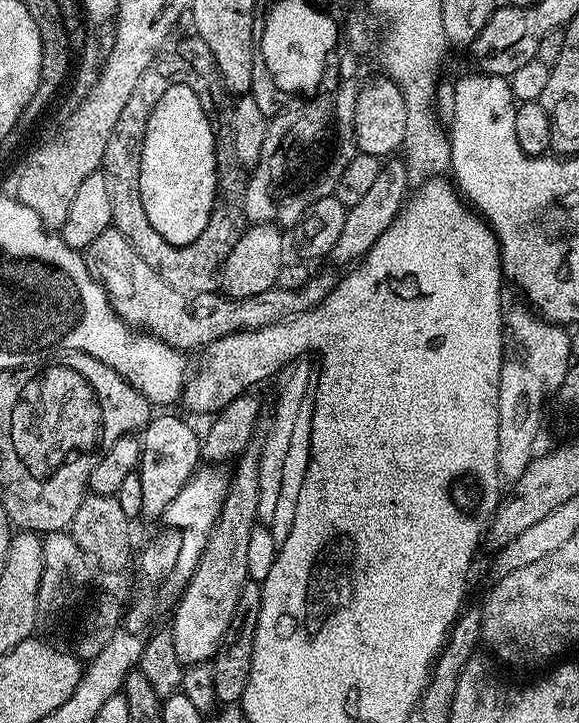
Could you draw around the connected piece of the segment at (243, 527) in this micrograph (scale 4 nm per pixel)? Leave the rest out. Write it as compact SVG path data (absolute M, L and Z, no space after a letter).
M245 448L239 453L236 462L236 477L231 477L222 510L208 536L196 573L181 592L171 617L170 631L174 638L174 650L178 650L178 658L185 666L203 664L215 657L220 641L224 639L224 632L236 616L240 589L250 576L250 553L254 535L252 523L258 520L260 511L260 448Z

